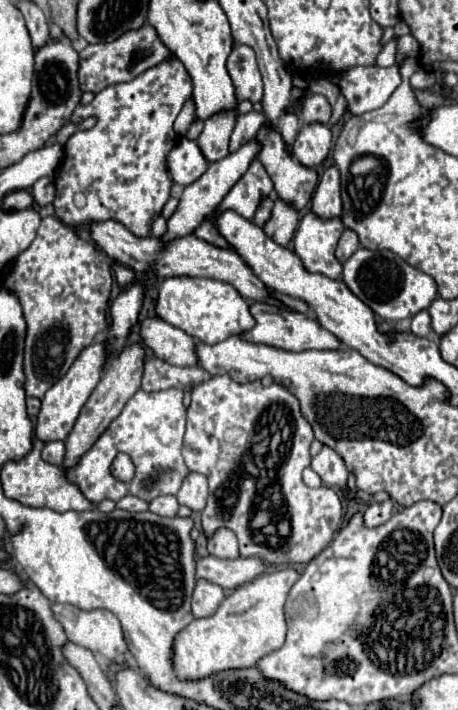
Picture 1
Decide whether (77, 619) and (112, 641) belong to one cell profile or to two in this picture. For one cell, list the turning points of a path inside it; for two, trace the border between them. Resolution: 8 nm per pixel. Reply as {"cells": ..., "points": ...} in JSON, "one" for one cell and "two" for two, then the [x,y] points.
{"cells":"one","points":[[98,631]]}

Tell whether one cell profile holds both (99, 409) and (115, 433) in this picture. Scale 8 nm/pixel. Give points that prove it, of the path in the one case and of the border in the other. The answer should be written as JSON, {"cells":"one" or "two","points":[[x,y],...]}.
{"cells":"two","points":[[83,456],[83,453],[90,450],[91,445],[94,445],[94,442],[108,428],[110,422],[122,412],[128,400],[136,393]]}

